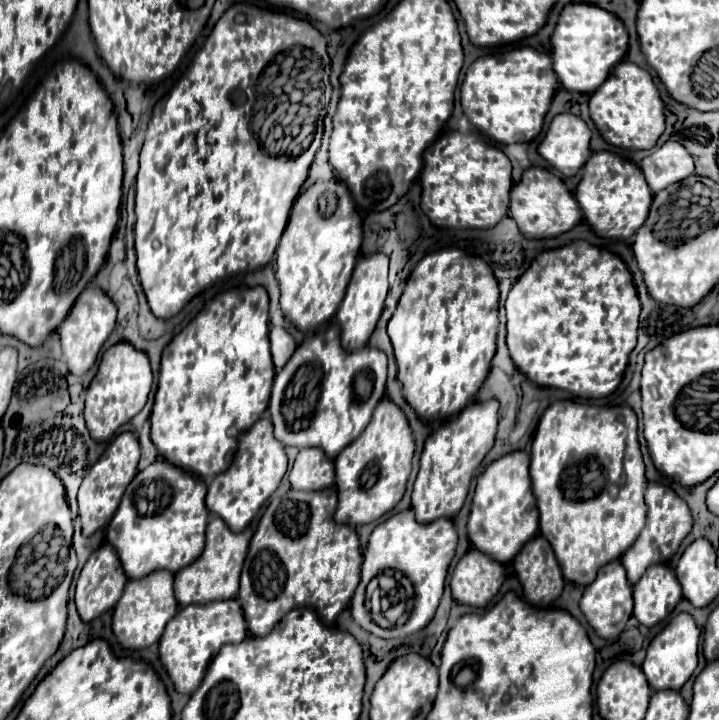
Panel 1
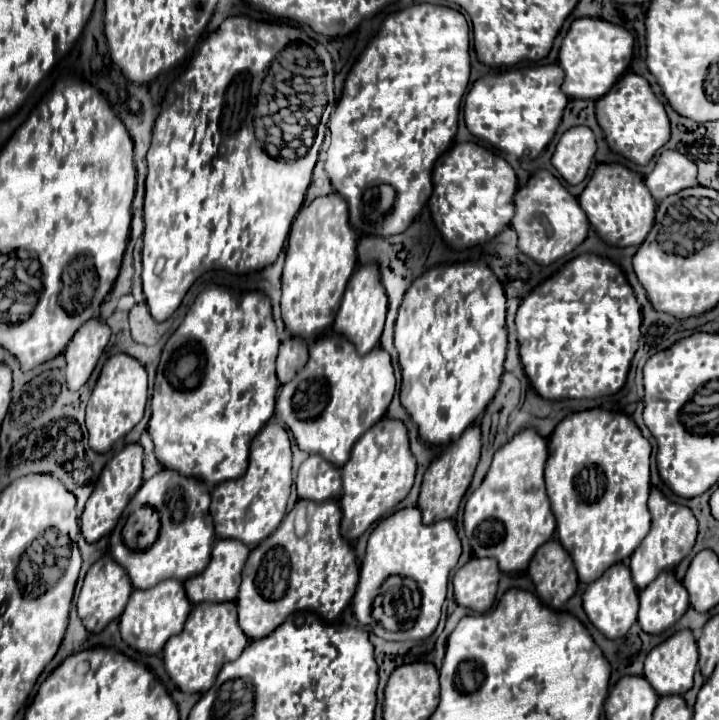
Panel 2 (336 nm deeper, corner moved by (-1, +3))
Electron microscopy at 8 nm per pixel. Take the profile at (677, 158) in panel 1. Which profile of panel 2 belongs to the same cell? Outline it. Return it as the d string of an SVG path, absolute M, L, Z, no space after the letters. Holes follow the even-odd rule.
M665 149L659 155L651 175L647 175L645 183L653 199L659 203L669 195L679 193L685 187L697 185L697 169L695 163L685 155L681 155L679 151Z

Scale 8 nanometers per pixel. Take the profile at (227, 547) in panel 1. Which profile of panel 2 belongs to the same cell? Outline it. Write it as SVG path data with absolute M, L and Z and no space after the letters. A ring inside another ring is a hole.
M217 539L207 569L185 581L185 591L191 603L235 601L247 555L249 547L241 541Z

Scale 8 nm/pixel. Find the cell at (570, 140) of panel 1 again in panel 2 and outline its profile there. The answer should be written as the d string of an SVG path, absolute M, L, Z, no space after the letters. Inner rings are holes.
M577 125L561 135L551 163L569 185L577 185L587 177L595 151L593 131L585 125Z

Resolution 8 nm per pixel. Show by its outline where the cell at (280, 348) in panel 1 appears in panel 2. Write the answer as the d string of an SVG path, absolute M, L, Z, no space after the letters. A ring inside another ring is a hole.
M289 337L279 347L277 357L277 379L287 383L295 377L295 373L307 363L307 345L299 337Z

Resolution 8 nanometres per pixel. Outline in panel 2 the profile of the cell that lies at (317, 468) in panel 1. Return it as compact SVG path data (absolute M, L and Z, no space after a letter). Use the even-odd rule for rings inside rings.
M309 455L297 473L297 495L301 499L325 501L341 497L341 469L321 455Z

